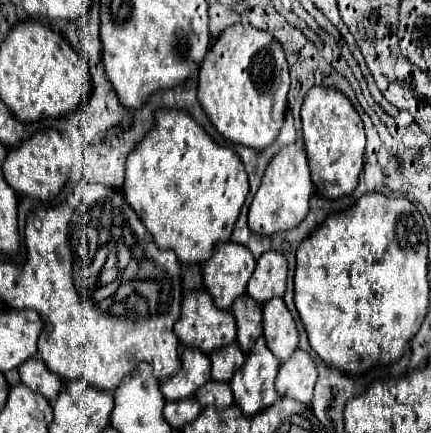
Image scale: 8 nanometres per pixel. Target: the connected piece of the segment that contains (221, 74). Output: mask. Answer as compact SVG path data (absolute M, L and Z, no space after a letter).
M245 24L229 26L205 54L199 70L199 104L227 140L255 150L267 148L283 126L289 68L281 44L267 32Z

